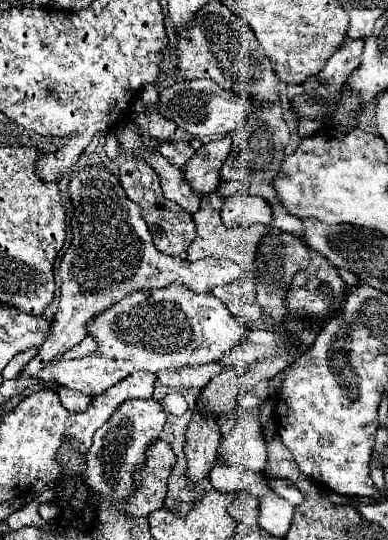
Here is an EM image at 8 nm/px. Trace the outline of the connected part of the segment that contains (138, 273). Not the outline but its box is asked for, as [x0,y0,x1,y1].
[20,167,242,377]

